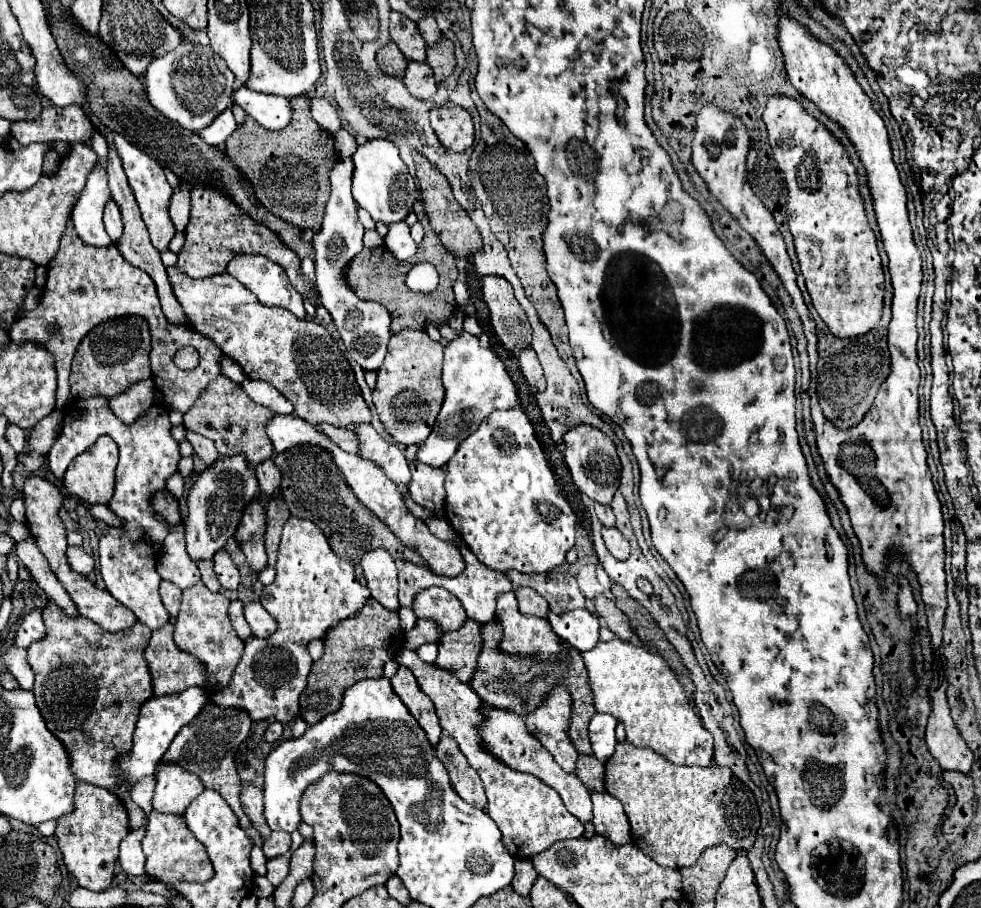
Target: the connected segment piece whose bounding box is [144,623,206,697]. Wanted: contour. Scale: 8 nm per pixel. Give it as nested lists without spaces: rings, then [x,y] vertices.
[[[166,623],[164,627],[152,631],[152,637],[148,641],[148,647],[144,651],[144,659],[148,663],[148,671],[152,675],[152,687],[154,687],[154,697],[160,695],[172,695],[172,693],[182,693],[184,689],[198,685],[204,687],[206,685],[206,671],[204,671],[204,663],[200,663],[200,659],[196,659],[194,655],[188,655],[184,651],[180,651],[172,639],[172,625]]]

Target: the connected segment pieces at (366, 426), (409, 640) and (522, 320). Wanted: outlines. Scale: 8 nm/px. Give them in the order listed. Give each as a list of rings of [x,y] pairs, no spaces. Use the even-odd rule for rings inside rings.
[[[362,423],[360,427],[350,427],[356,437],[360,437],[360,451],[358,455],[362,459],[368,459],[372,463],[376,463],[384,475],[388,475],[388,479],[398,487],[398,491],[402,493],[402,499],[408,507],[408,511],[418,517],[418,519],[428,519],[428,517],[438,517],[438,515],[432,515],[430,511],[418,507],[412,497],[410,497],[410,467],[408,467],[408,461],[404,457],[404,453],[396,447],[396,445],[390,445],[388,441],[384,441],[376,429],[370,425],[370,423]]]
[[[418,619],[416,625],[404,635],[404,647],[415,651],[424,643],[436,643],[440,639],[440,631],[436,623],[428,619]]]
[[[500,277],[482,279],[484,301],[490,309],[490,319],[496,335],[508,351],[526,349],[532,341],[532,327],[524,315],[524,309],[514,297],[512,285]]]

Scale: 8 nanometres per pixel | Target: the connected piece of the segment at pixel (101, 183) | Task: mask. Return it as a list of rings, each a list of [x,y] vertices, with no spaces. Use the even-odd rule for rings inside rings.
[[[96,163],[96,167],[86,177],[86,185],[71,216],[76,233],[88,245],[108,247],[112,243],[102,223],[102,213],[108,199],[112,199],[112,193],[108,187],[106,167],[102,163]]]

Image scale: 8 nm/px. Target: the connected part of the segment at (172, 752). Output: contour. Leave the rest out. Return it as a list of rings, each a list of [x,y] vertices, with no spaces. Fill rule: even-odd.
[[[208,701],[204,705],[204,709],[196,715],[196,719],[190,721],[186,727],[182,727],[180,733],[174,737],[174,741],[170,743],[170,749],[162,757],[162,763],[172,763],[172,765],[184,767],[186,771],[198,775],[206,789],[214,789],[226,799],[226,803],[232,807],[232,811],[240,819],[240,825],[254,839],[254,849],[252,849],[252,869],[254,869],[254,873],[266,875],[266,857],[262,853],[262,837],[252,827],[250,819],[246,817],[246,813],[240,807],[240,801],[238,801],[240,777],[238,777],[236,765],[234,765],[234,755],[238,751],[238,745],[246,739],[246,735],[250,731],[250,725],[252,725],[252,719],[248,719],[246,711],[242,711],[242,709],[222,709],[222,707],[214,705],[212,701]]]

